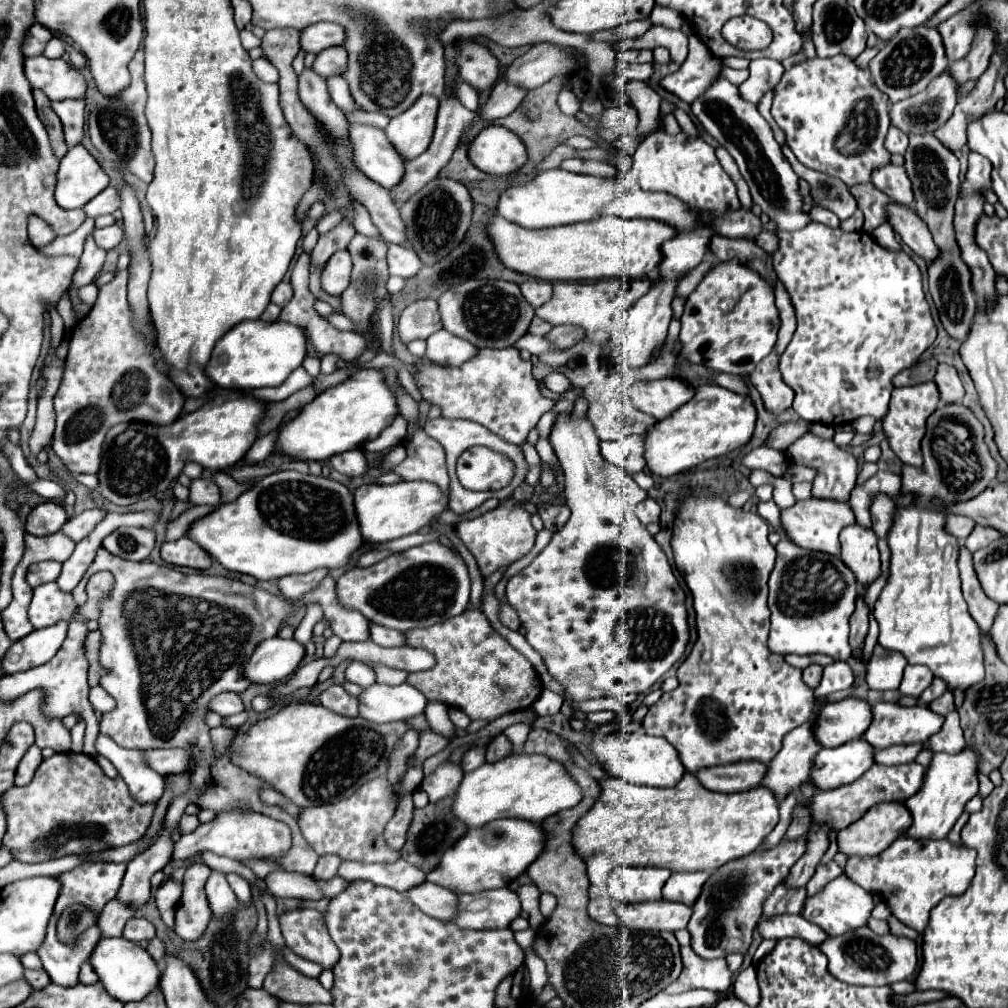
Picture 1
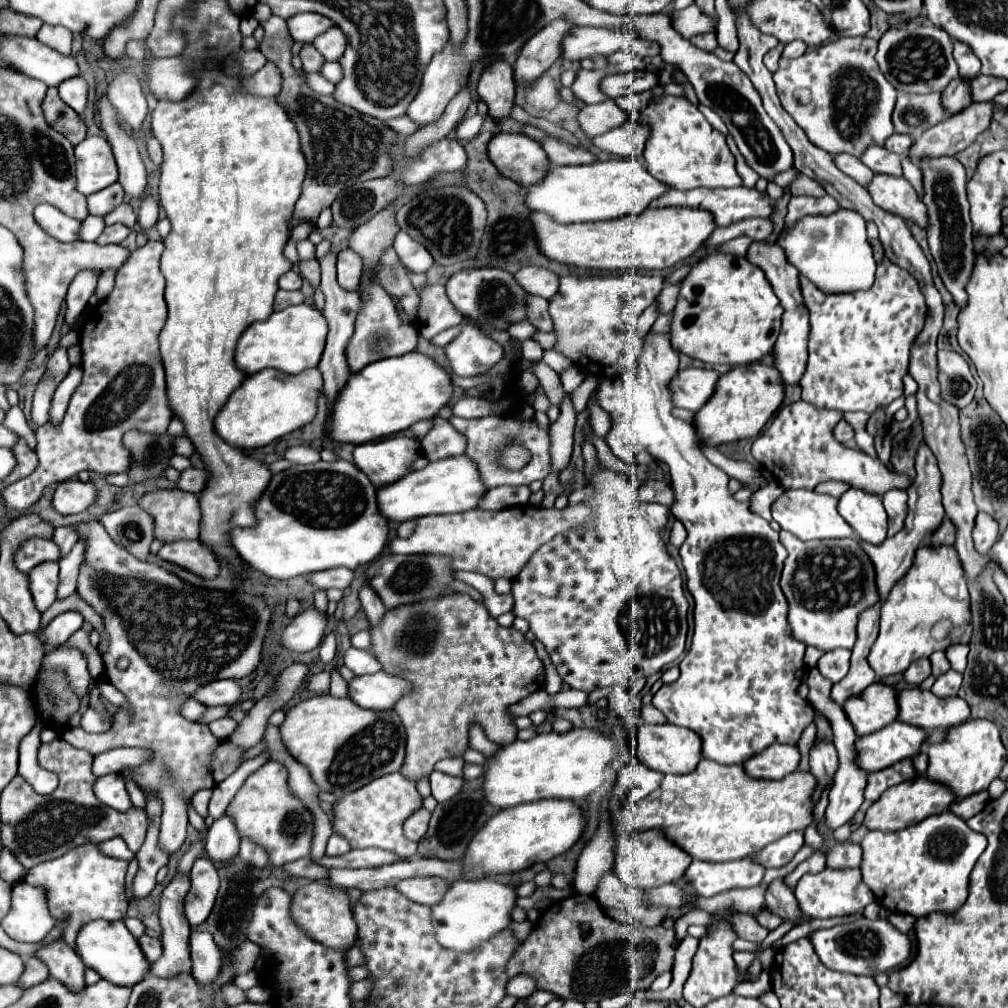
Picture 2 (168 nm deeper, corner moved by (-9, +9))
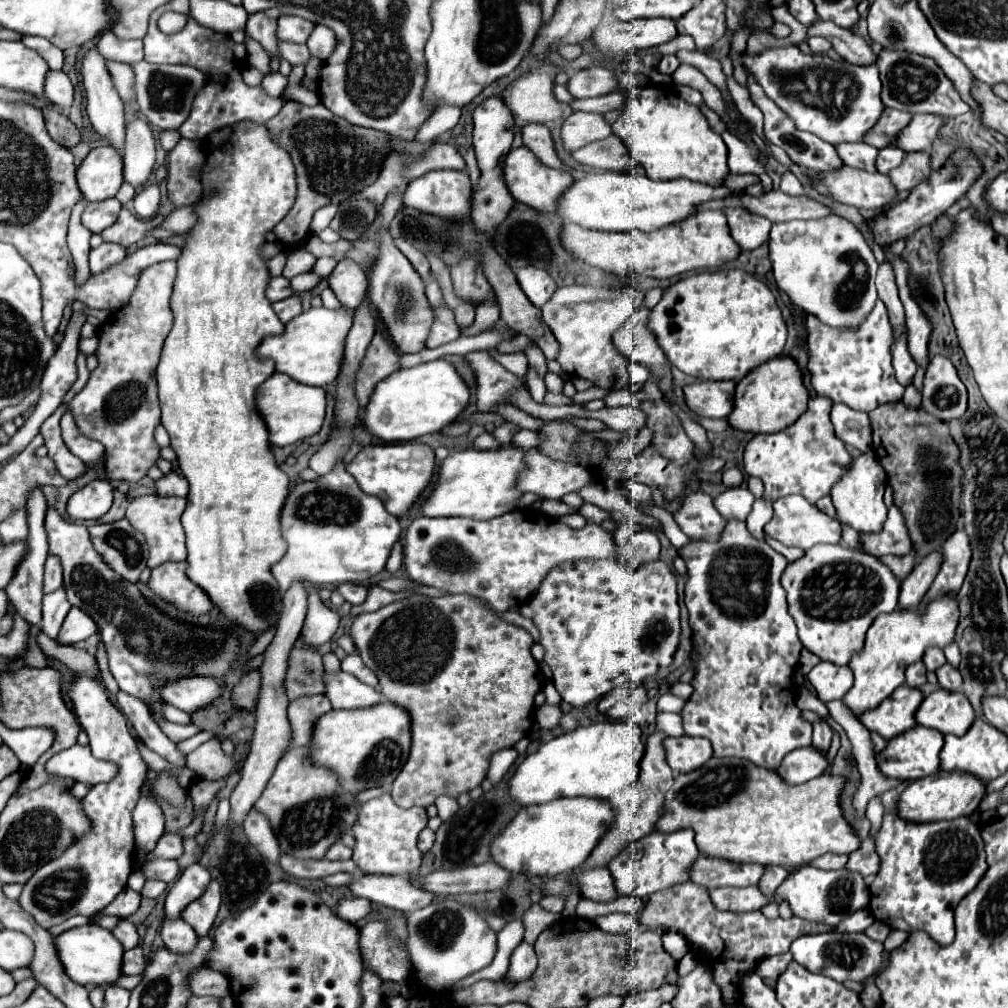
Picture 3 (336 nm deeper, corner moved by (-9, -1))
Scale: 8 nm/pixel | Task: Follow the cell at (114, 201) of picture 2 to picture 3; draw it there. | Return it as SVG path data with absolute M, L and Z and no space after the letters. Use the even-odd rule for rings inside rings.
M116 198L88 204L86 210L84 210L84 214L82 214L82 224L84 224L92 234L100 234L104 228L108 228L110 224L116 222L120 208L122 208L122 206L120 206L120 202L118 202Z

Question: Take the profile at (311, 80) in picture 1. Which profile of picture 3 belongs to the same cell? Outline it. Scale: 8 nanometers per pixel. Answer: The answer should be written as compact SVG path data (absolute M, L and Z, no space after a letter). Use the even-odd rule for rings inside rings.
M278 40L278 54L280 54L280 58L288 60L290 64L306 64L310 60L310 52L306 50L306 44Z

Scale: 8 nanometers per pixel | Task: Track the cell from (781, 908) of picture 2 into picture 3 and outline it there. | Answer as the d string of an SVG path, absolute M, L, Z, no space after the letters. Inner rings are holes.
M766 866L764 874L762 874L760 882L758 882L760 890L764 894L774 894L774 890L784 882L786 874L788 874L788 870L784 866Z

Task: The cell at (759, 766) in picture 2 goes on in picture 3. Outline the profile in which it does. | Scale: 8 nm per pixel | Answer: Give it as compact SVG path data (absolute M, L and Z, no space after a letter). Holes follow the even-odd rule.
M808 746L808 748L798 748L798 750L790 752L782 760L778 774L790 784L804 784L812 778L822 776L828 770L828 766L830 766L830 762L828 762L826 754L814 746Z

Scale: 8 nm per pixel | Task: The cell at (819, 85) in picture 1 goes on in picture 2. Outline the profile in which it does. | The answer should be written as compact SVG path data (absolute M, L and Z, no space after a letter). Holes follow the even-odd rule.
M840 36L800 58L780 60L780 68L774 74L778 98L786 112L814 146L832 156L852 154L862 158L866 148L884 146L886 138L894 134L892 110L896 104L896 90L878 68L874 58L876 48L878 42L868 36Z

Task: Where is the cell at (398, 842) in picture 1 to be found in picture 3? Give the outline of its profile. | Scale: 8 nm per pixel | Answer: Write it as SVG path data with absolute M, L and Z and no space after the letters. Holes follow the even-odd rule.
M424 828L420 832L420 836L418 836L418 848L420 848L420 852L428 852L432 848L432 844L434 844L434 832L430 828Z

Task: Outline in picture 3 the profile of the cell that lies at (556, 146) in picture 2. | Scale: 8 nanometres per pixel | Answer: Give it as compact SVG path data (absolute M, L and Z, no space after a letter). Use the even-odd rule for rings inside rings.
M528 124L522 128L522 140L524 144L536 154L536 158L550 166L550 168L564 168L562 162L558 160L554 146L552 146L552 136L550 130L542 124Z

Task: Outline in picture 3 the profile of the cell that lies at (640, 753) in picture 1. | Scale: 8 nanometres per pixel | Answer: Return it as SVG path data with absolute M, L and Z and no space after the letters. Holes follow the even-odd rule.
M680 736L680 738L666 738L666 760L676 774L686 774L696 770L712 756L712 744L708 738L696 736Z

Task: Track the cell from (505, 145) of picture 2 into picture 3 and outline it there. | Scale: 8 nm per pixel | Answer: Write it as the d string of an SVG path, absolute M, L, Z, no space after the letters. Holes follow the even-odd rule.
M526 146L512 148L508 152L506 164L504 164L504 178L506 178L510 194L514 196L516 202L524 202L526 206L540 210L540 212L554 212L558 208L558 202L560 202L564 190L574 182L570 172L544 166L542 162L538 162L538 158L534 158L534 154Z

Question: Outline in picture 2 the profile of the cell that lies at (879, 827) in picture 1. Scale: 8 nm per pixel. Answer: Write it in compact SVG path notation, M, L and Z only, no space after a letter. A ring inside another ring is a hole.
M918 778L906 784L896 784L894 788L888 788L866 812L864 826L868 830L880 830L880 832L898 832L912 824L922 822L922 818L928 818L932 814L940 814L946 810L946 804L950 804L950 792L946 788L938 788L938 784L930 784L930 780Z

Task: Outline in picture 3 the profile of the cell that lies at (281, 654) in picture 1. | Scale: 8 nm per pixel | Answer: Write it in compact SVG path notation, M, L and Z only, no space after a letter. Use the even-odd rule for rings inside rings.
M318 590L310 592L308 598L308 616L302 628L302 640L312 646L318 648L324 642L330 642L334 632L338 630L340 624L340 616L334 608L328 608L320 602L318 598Z

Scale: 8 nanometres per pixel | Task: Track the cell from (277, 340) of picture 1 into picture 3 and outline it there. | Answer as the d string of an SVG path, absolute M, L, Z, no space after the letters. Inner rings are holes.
M310 308L308 312L302 312L298 318L290 320L286 324L286 330L282 336L270 336L266 338L256 354L264 358L272 358L276 362L276 372L290 374L290 378L310 384L310 386L326 386L330 384L340 370L340 362L344 356L344 344L346 334L352 328L354 312L340 308L340 310L328 310L328 308Z

